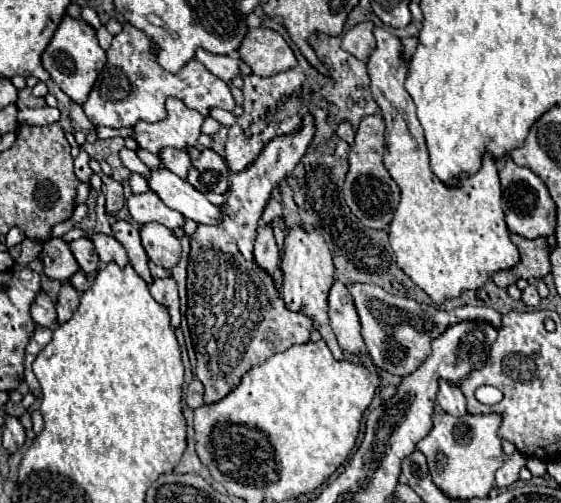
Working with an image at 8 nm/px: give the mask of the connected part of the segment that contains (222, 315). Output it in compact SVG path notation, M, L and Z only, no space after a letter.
M307 114L303 120L303 128L295 134L289 136L279 136L273 138L261 156L249 166L249 170L237 172L229 176L231 190L227 194L227 202L223 204L223 220L213 226L199 224L195 234L191 236L191 256L189 256L189 268L187 268L187 322L197 354L197 368L195 376L203 382L205 386L205 404L215 404L223 400L227 394L231 394L239 382L241 376L253 368L263 364L269 356L277 352L285 352L287 348L295 344L303 344L309 340L309 334L313 330L313 322L301 314L301 312L291 312L281 296L277 294L273 286L273 278L269 278L255 262L253 262L253 244L257 236L257 224L263 214L263 208L267 200L271 198L273 190L279 186L279 182L297 166L301 156L307 152L309 142L313 138L315 124L313 116Z

